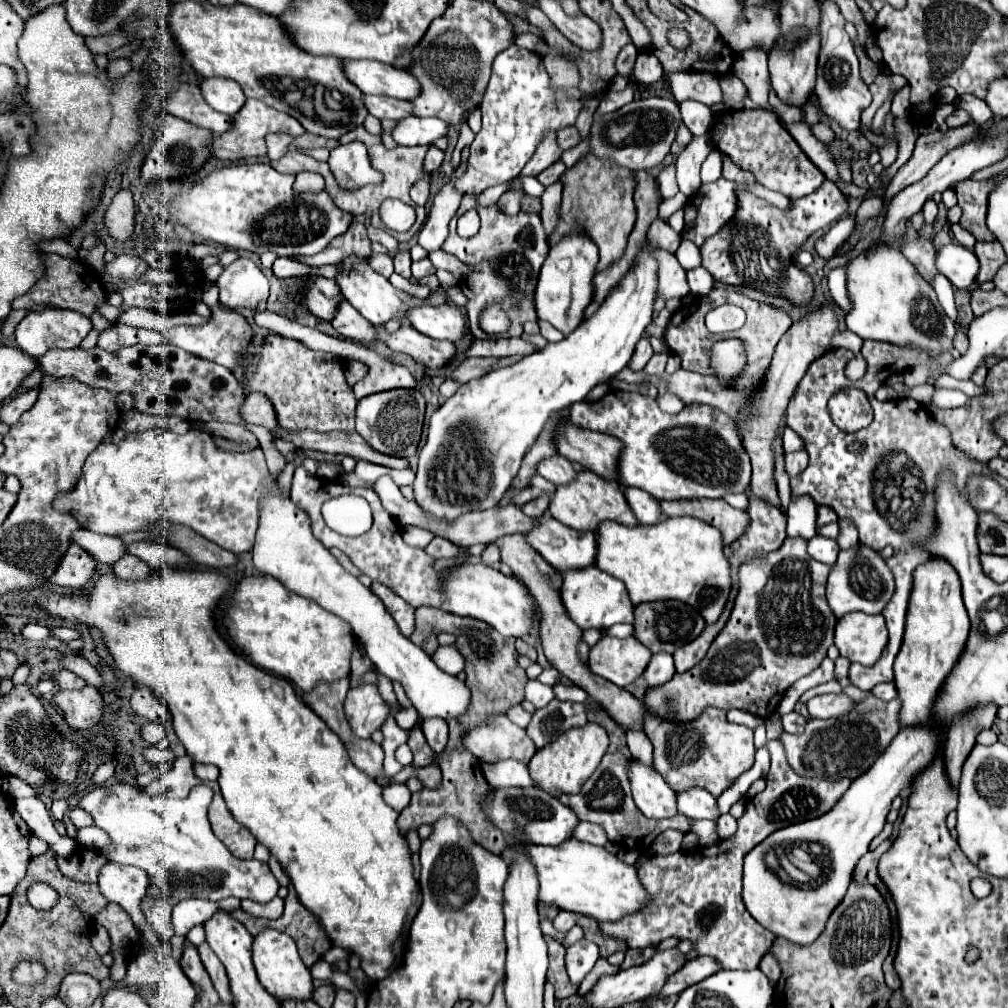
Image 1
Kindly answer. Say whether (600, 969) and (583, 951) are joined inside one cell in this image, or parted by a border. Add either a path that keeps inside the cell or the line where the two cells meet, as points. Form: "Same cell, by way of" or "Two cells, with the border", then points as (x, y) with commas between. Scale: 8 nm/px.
Two cells, with the border (577, 988), (579, 988), (586, 975), (590, 973), (596, 961), (600, 958)

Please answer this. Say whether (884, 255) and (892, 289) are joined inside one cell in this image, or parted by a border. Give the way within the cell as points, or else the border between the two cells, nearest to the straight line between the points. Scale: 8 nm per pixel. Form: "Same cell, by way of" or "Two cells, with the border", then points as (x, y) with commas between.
Same cell, by way of (886, 272)

